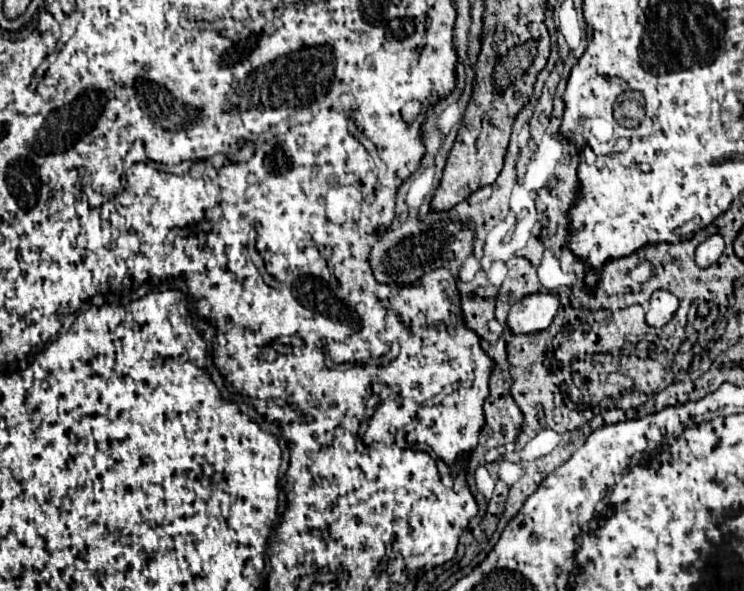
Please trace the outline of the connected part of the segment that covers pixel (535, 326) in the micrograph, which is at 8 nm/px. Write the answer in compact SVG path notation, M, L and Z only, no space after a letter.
M553 293L527 295L511 307L507 325L513 333L535 333L551 325L557 309L559 297Z

